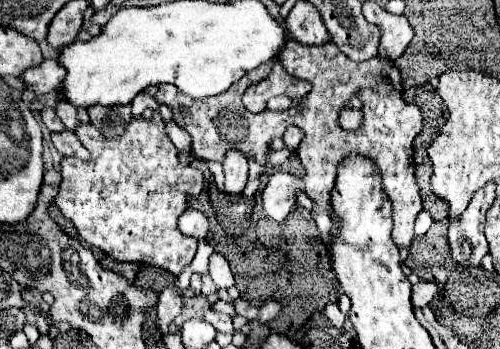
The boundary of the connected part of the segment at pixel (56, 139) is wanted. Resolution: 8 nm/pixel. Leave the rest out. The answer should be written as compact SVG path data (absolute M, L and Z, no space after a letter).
M63 131L59 135L51 137L55 149L63 155L63 157L83 157L89 159L87 149L81 145L81 141L77 139L77 135L73 131Z

